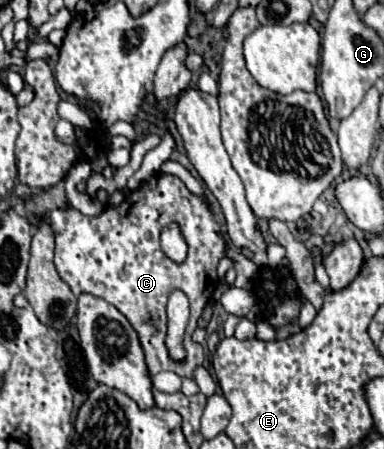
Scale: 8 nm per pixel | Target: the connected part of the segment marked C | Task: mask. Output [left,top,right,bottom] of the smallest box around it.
[49,173,227,377]

